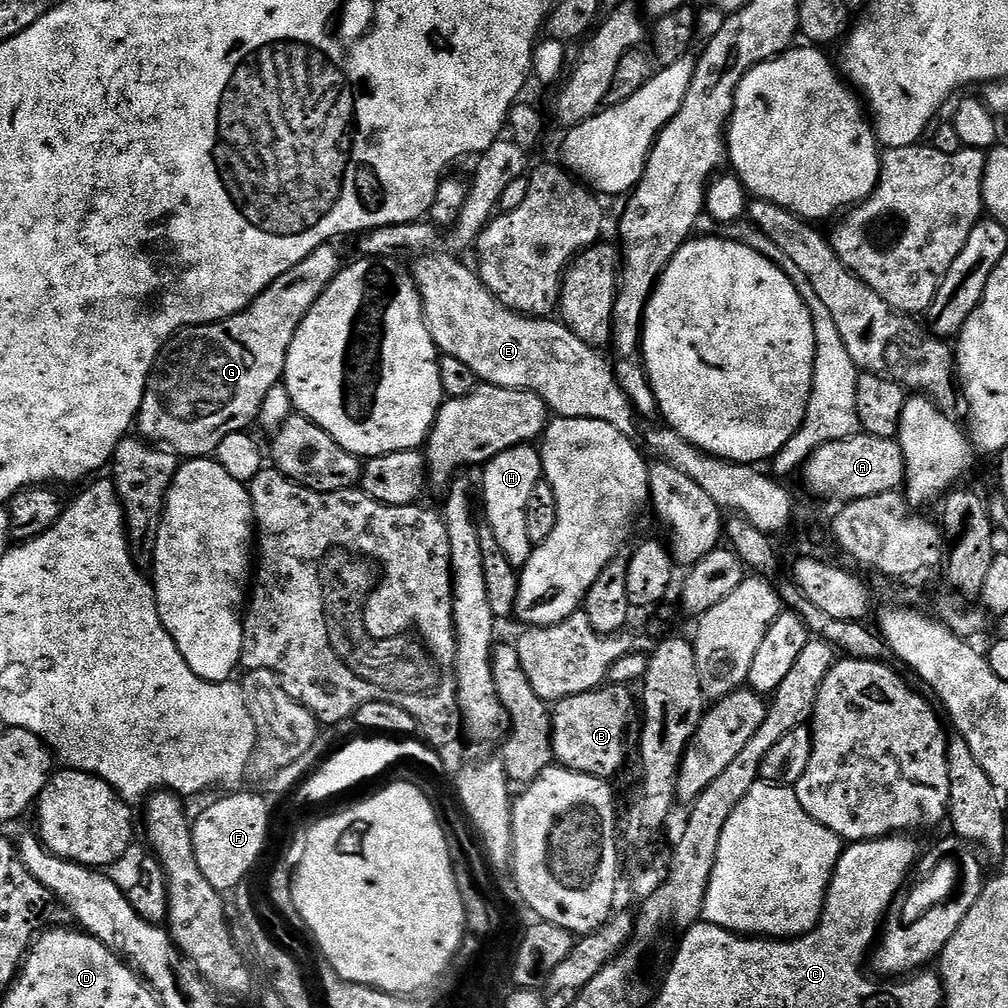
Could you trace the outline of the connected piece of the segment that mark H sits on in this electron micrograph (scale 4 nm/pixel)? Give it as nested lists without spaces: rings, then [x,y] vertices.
[[[520,444],[517,448],[511,448],[506,450],[502,454],[493,456],[487,464],[483,465],[482,472],[484,472],[484,512],[482,508],[482,516],[486,519],[486,526],[494,534],[494,538],[498,538],[498,547],[502,549],[502,554],[506,554],[506,558],[510,558],[510,562],[517,570],[523,569],[525,562],[530,558],[534,545],[530,542],[530,534],[526,530],[526,506],[530,506],[530,493],[534,491],[534,486],[542,479],[542,473],[544,470],[544,464],[540,461],[539,451],[535,447]]]

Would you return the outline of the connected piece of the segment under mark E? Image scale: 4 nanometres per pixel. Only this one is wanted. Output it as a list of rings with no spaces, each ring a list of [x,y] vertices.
[[[425,254],[415,261],[414,275],[416,287],[420,290],[420,299],[424,302],[424,321],[436,343],[437,349],[443,355],[453,356],[461,362],[466,362],[474,370],[480,382],[517,388],[538,394],[549,413],[557,417],[590,418],[598,422],[606,422],[614,426],[622,435],[635,437],[638,417],[632,408],[626,394],[618,386],[616,375],[612,373],[612,364],[603,360],[601,353],[591,348],[578,334],[574,334],[556,318],[537,318],[521,316],[520,313],[502,306],[490,294],[487,286],[480,281],[479,275],[463,264],[463,259],[452,254]]]

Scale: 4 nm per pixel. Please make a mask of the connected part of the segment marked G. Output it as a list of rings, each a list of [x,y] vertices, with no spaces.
[[[332,242],[318,246],[318,250],[314,250],[306,258],[302,258],[302,262],[298,262],[298,266],[286,270],[286,274],[279,276],[249,308],[243,308],[238,314],[234,314],[230,318],[219,320],[213,324],[193,324],[190,328],[181,328],[165,344],[164,351],[160,354],[160,359],[156,361],[156,366],[152,369],[152,376],[148,379],[148,385],[144,391],[140,415],[138,417],[138,432],[139,428],[141,432],[139,432],[139,435],[153,445],[163,446],[165,449],[175,452],[177,457],[208,458],[218,450],[221,443],[230,434],[251,429],[251,424],[255,425],[257,423],[260,411],[262,410],[262,404],[266,399],[266,394],[269,393],[272,386],[283,381],[286,354],[290,350],[290,342],[294,342],[294,334],[298,330],[298,326],[306,318],[306,314],[310,309],[318,302],[318,298],[330,286],[330,282],[334,282],[334,278],[340,273],[342,261],[340,261],[340,252],[335,248],[336,246]]]

